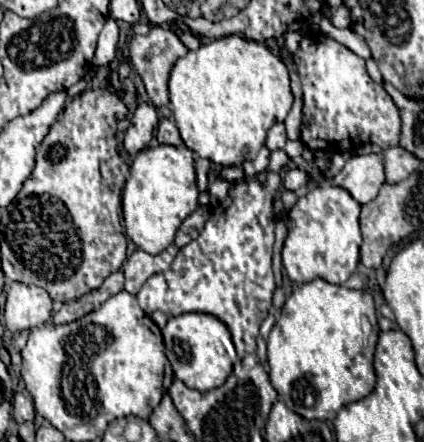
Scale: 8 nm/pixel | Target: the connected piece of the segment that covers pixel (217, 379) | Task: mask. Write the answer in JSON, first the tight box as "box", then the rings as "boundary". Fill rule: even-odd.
{"box":[162,312,237,392],"boundary":[[[186,312],[186,314],[170,318],[168,324],[164,326],[162,334],[164,334],[164,344],[166,344],[166,356],[172,362],[174,376],[178,380],[182,380],[188,388],[206,392],[206,390],[218,388],[226,382],[226,378],[233,370],[232,362],[236,360],[237,352],[230,332],[222,320],[218,320],[212,314]]]}

